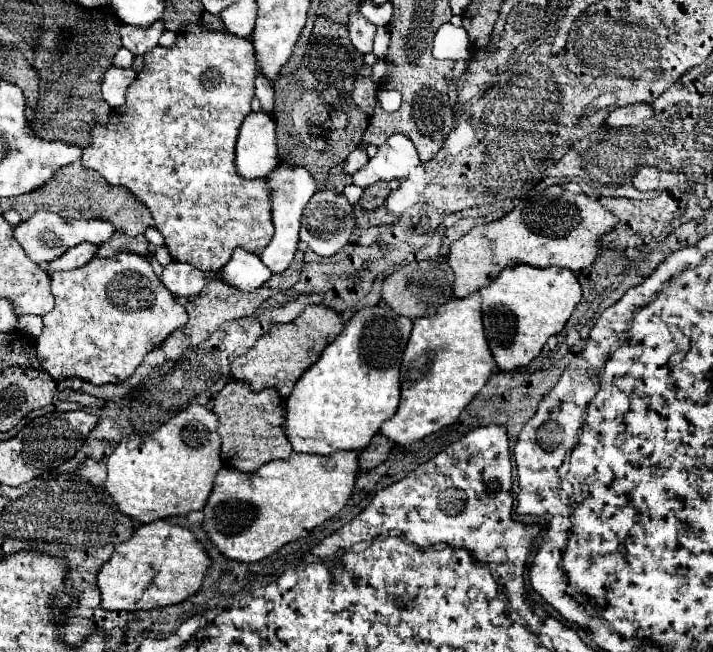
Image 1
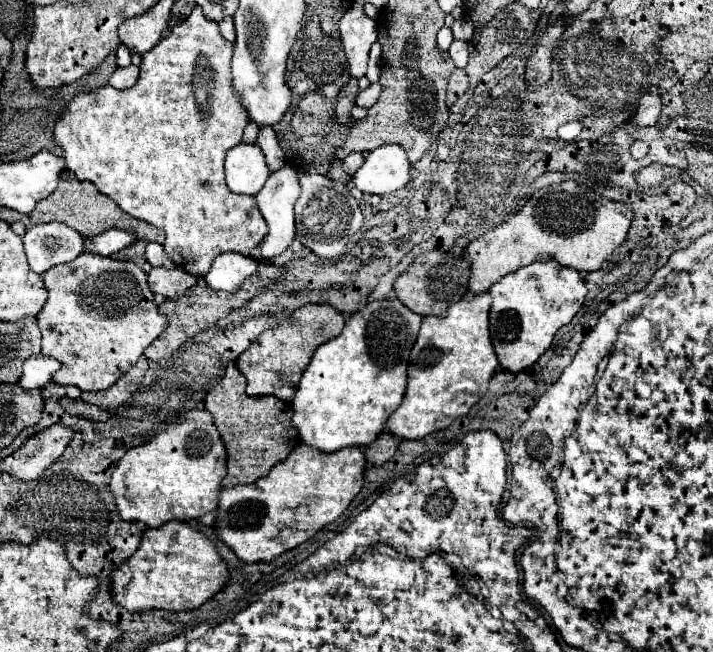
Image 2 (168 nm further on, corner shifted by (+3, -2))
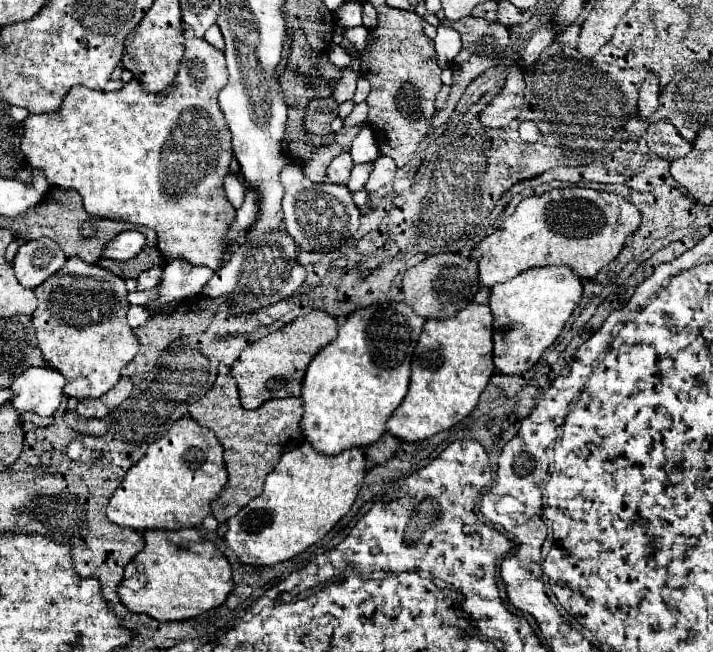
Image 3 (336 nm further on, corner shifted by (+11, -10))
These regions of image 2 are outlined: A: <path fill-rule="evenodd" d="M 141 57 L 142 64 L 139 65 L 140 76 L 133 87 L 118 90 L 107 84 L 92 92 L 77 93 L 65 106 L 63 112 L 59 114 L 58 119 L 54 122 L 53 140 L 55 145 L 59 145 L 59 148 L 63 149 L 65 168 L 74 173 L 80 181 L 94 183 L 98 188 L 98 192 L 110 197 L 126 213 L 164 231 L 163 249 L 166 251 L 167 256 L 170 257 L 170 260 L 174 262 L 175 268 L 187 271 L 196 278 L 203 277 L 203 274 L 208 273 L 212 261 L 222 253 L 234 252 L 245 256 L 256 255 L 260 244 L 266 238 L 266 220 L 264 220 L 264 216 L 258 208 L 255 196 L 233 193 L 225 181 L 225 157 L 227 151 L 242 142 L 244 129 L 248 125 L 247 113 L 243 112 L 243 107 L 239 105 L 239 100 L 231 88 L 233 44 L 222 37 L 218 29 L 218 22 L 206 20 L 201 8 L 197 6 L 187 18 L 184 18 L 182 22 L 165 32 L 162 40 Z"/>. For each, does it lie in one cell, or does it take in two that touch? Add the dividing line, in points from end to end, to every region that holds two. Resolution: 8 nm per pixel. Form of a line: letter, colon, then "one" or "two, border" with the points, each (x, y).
A: one

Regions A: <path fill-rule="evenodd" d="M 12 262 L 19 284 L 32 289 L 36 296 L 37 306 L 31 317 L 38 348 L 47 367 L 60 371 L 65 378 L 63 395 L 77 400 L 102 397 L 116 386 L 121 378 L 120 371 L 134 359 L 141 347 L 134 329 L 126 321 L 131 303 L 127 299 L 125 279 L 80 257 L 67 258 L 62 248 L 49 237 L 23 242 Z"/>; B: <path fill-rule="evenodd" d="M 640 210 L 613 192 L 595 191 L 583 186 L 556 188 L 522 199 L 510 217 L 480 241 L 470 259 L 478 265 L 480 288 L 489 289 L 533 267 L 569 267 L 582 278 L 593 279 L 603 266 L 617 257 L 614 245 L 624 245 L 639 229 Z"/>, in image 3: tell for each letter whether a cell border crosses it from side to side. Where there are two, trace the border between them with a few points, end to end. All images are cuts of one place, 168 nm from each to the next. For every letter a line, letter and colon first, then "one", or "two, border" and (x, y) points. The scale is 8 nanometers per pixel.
A: two, border (67, 258), (58, 270), (32, 289)
B: one

